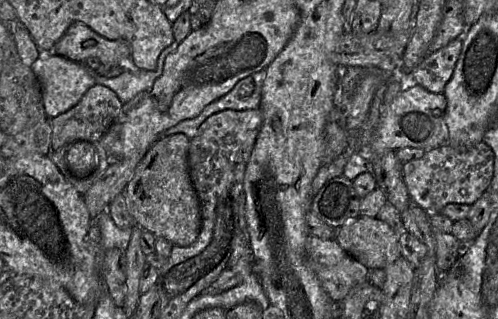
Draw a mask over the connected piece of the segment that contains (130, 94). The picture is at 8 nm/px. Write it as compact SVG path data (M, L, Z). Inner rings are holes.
M174 40L160 53L157 60L157 67L154 70L144 70L136 67L131 60L128 60L122 67L125 71L116 77L103 77L90 67L84 64L87 72L94 78L96 84L107 86L115 92L122 104L130 101L142 91L150 91L155 80L162 74L166 57L174 52L178 43Z

